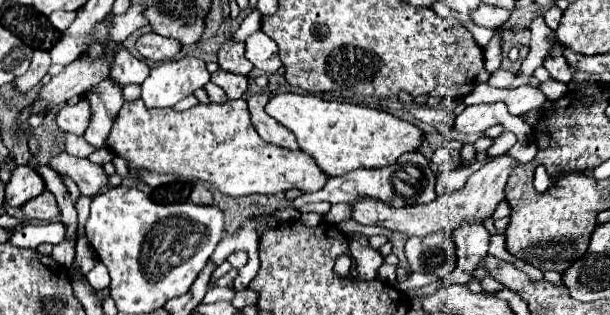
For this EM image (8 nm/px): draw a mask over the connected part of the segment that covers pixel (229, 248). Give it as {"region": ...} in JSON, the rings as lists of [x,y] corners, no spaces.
{"region":[[[269,214],[260,216],[260,219],[246,221],[230,237],[225,237],[220,241],[210,258],[218,266],[226,260],[227,256],[235,251],[245,250],[247,252],[249,263],[244,266],[242,276],[237,276],[236,283],[233,284],[237,291],[246,289],[260,268],[259,242],[256,231],[263,224],[266,225],[266,228],[272,228],[278,226],[280,223],[274,221]]]}

